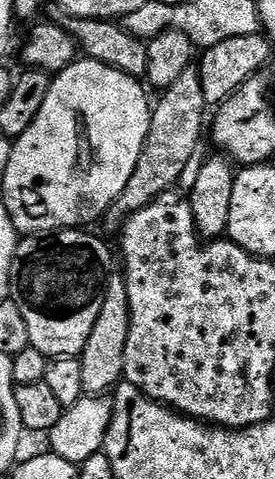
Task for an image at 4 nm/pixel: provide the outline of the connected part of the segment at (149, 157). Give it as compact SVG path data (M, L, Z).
M191 66L183 70L174 84L163 93L160 101L155 101L152 108L152 121L148 131L148 141L144 143L142 154L138 158L138 166L134 166L134 174L130 174L130 182L126 182L126 190L118 194L111 208L104 213L103 223L108 223L113 230L119 229L129 216L138 210L150 206L164 192L173 191L176 183L184 176L188 167L193 167L192 159L200 148L200 135L206 132L206 116L204 111L209 107L202 94L202 78L199 67Z

